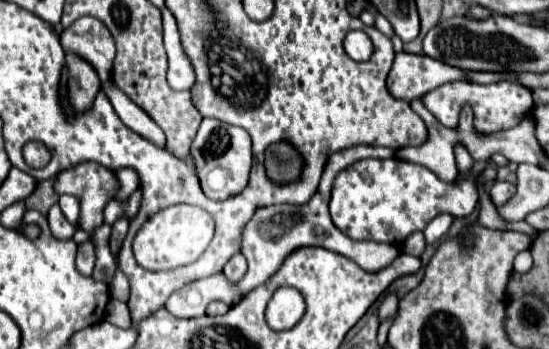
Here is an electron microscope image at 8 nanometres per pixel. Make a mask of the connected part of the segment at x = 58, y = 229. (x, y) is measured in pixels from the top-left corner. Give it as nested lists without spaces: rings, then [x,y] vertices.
[[[54,204],[48,212],[48,222],[50,222],[50,230],[52,230],[52,236],[54,238],[60,238],[60,240],[72,240],[76,228],[64,218],[64,214],[60,212],[60,206]]]

